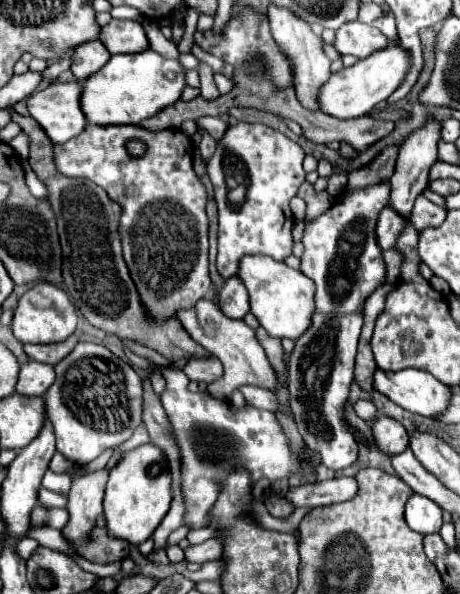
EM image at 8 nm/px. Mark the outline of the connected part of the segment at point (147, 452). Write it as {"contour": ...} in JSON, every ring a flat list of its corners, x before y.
{"contour":[[143,444,135,450,125,452,117,466,111,468,103,498,103,516,107,520,109,534,135,546,145,542,165,518,169,500,173,500,171,472,165,454,159,452,159,446]]}

